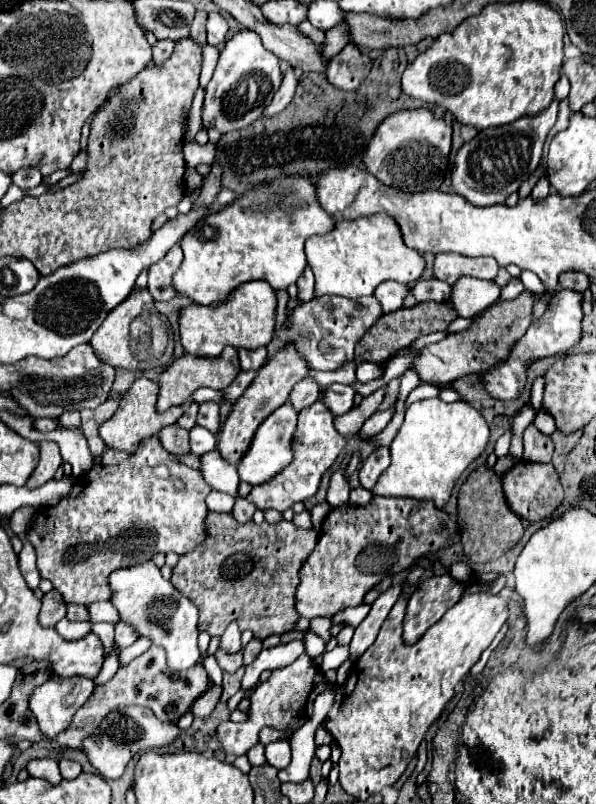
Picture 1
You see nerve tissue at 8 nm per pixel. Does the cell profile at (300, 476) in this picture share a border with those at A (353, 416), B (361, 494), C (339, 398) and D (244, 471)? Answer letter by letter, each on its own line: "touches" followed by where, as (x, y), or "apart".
A: touches (337, 430)
B: apart
C: touches (327, 407)
D: touches (292, 458)

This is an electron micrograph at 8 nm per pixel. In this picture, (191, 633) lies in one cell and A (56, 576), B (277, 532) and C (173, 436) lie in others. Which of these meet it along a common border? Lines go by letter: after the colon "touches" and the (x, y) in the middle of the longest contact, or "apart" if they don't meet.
A: touches (121, 568)
B: touches (189, 600)
C: apart

